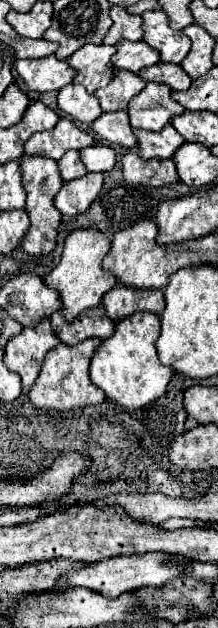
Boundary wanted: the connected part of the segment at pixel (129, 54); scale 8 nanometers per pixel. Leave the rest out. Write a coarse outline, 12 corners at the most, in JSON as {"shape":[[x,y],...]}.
{"shape":[[118,42],[114,68],[138,74],[160,62],[146,42]]}

